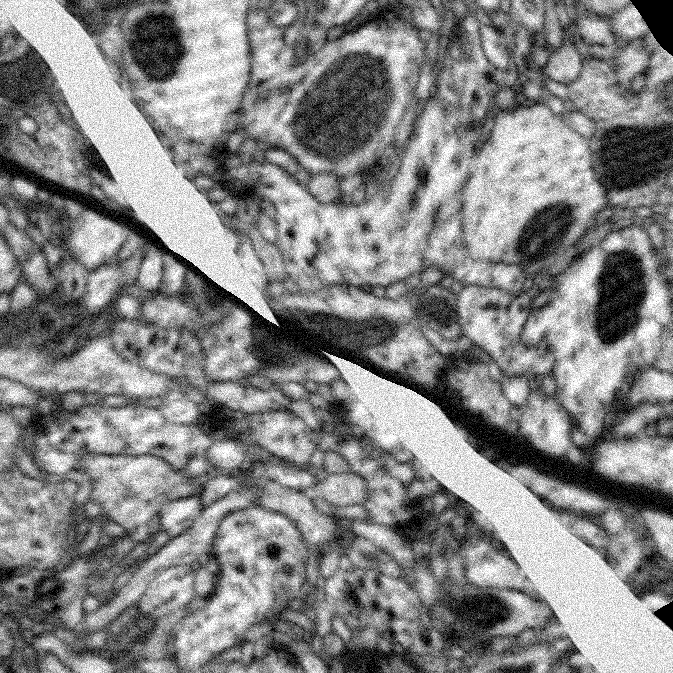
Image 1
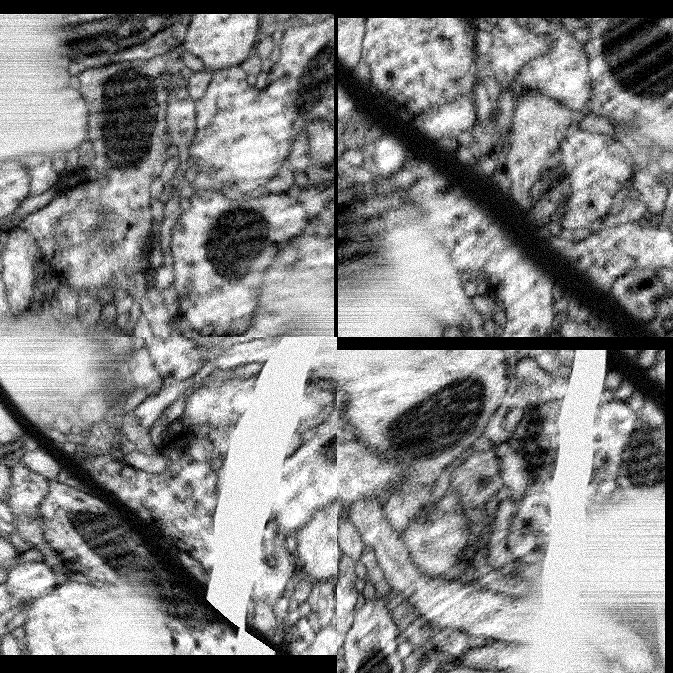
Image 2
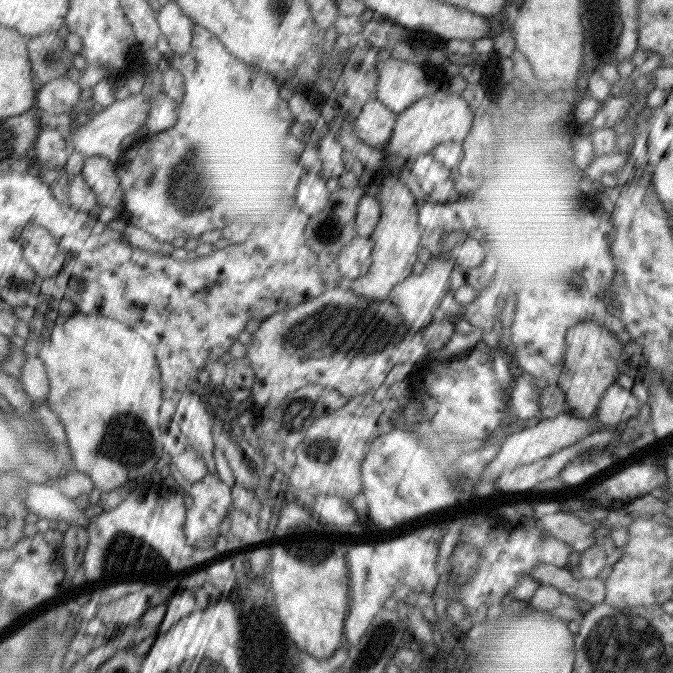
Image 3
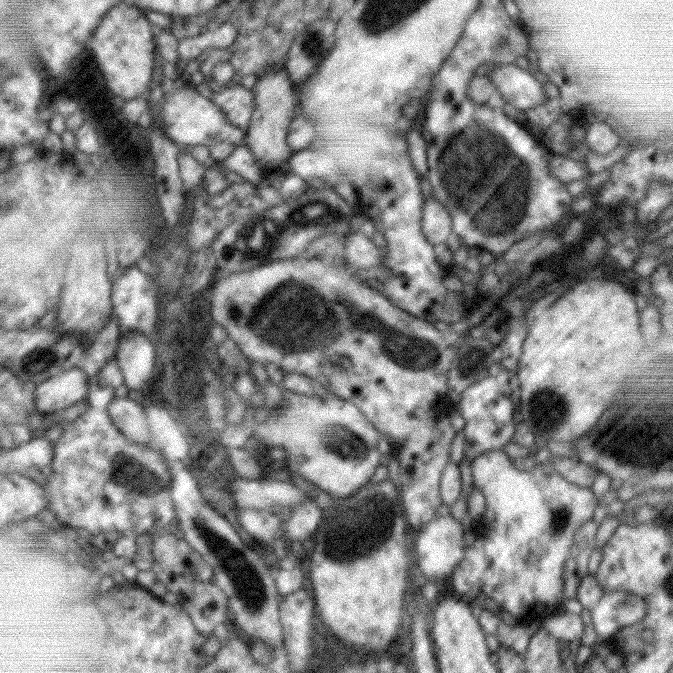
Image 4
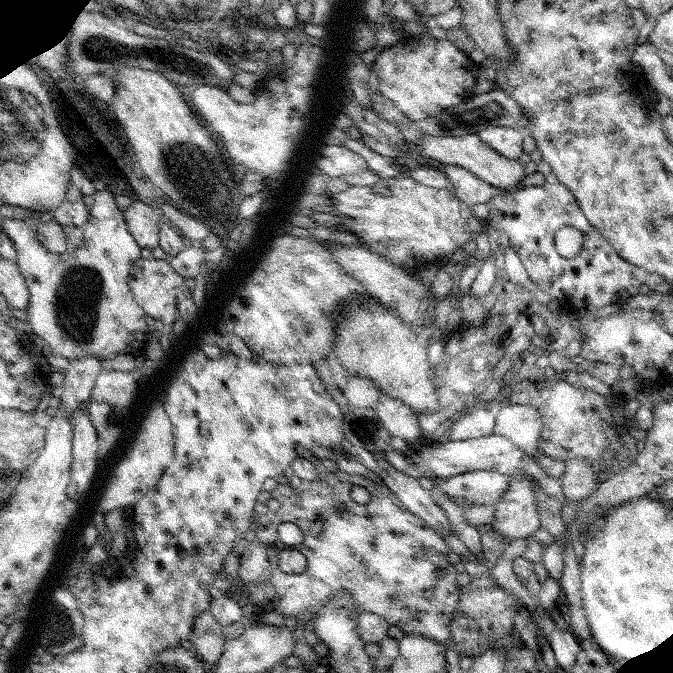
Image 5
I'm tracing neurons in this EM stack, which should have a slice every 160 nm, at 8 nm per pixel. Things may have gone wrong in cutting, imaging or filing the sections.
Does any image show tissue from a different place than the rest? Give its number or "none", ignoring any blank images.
none

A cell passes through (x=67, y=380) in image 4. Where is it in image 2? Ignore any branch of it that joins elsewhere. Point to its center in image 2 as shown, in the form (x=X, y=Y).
(x=563, y=73)

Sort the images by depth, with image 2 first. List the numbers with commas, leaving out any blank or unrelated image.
2, 5, 3, 1, 4

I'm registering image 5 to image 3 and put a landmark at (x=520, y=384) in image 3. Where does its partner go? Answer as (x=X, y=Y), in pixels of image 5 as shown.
(x=460, y=197)

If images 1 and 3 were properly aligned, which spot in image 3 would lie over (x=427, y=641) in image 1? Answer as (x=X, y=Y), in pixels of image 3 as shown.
(x=450, y=606)

